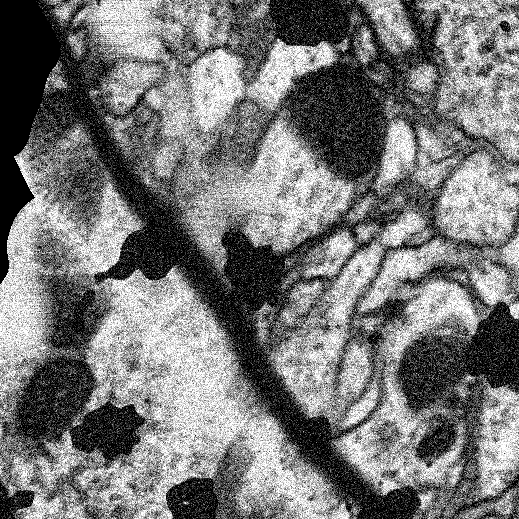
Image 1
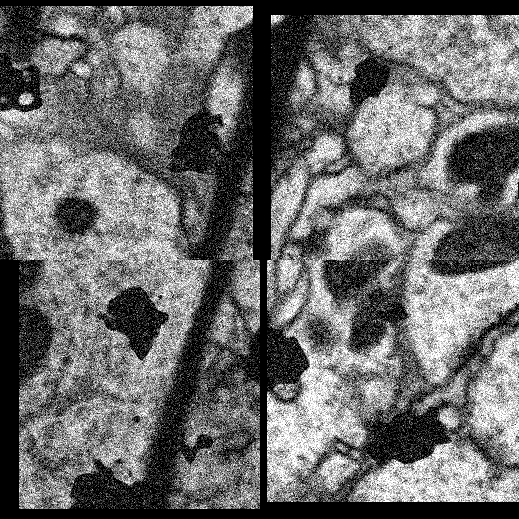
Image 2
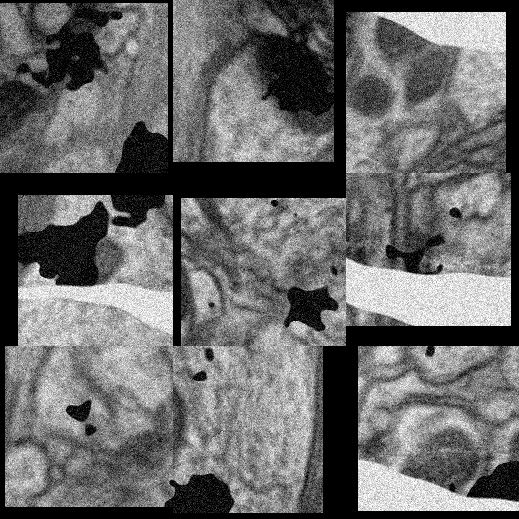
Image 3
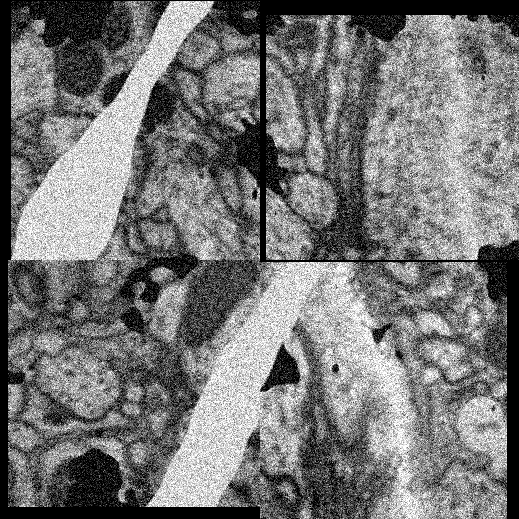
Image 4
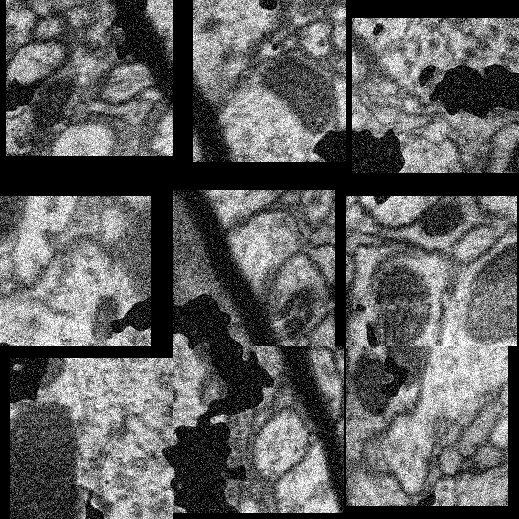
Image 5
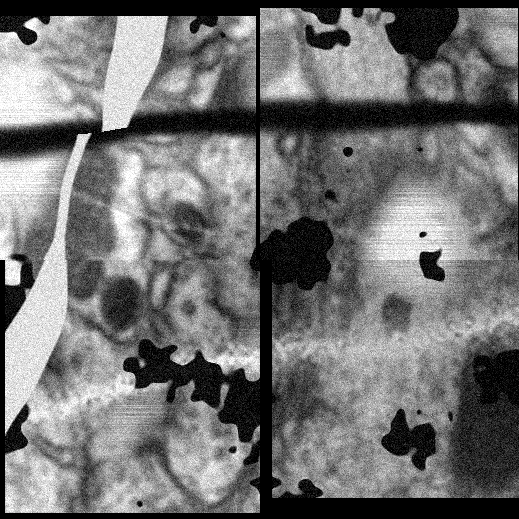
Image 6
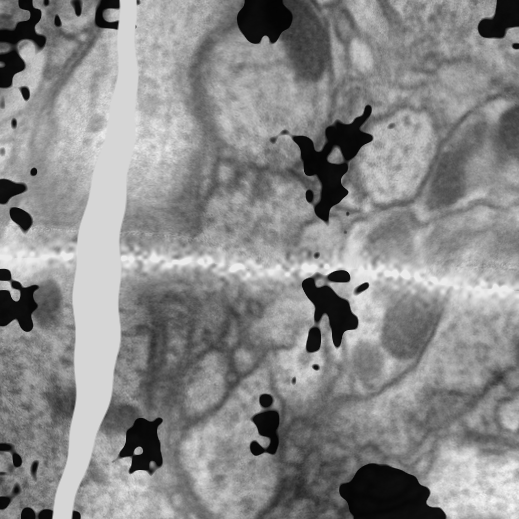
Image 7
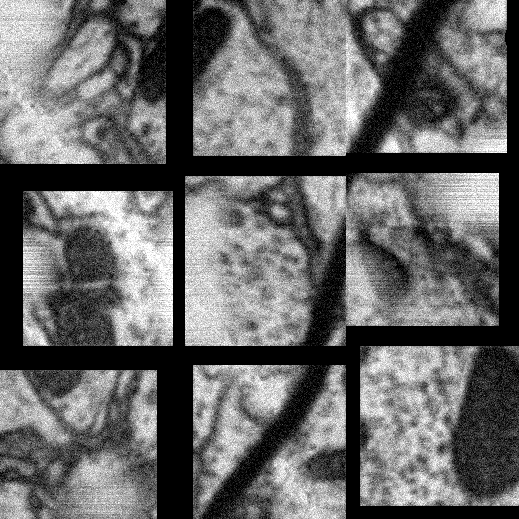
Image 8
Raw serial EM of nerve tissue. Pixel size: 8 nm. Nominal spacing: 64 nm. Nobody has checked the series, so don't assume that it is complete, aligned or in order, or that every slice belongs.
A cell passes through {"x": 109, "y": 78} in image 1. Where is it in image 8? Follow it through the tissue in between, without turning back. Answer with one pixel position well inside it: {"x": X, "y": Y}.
{"x": 383, "y": 33}

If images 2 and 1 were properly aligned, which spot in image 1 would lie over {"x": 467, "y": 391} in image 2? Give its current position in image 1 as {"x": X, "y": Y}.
{"x": 518, "y": 502}

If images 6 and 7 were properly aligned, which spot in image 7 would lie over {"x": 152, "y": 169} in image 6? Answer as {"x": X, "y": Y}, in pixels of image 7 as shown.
{"x": 341, "y": 233}

